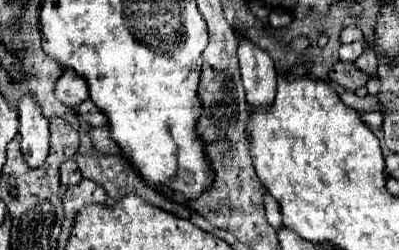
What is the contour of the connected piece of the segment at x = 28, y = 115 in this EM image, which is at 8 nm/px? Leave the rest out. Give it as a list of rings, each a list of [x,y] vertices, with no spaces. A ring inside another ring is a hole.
[[[22,96],[20,100],[20,150],[30,168],[38,168],[46,162],[50,152],[48,120],[40,114],[34,96]]]

